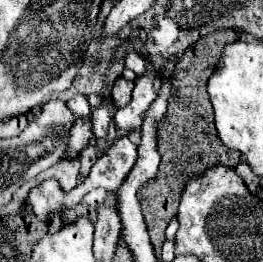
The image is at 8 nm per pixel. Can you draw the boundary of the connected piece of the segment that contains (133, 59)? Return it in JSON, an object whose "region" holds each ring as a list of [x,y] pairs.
{"region":[[[129,52],[129,54],[127,54],[127,58],[125,58],[125,66],[127,66],[129,70],[133,70],[133,72],[139,76],[139,74],[143,74],[143,72],[145,72],[147,62],[145,62],[137,52]]]}

